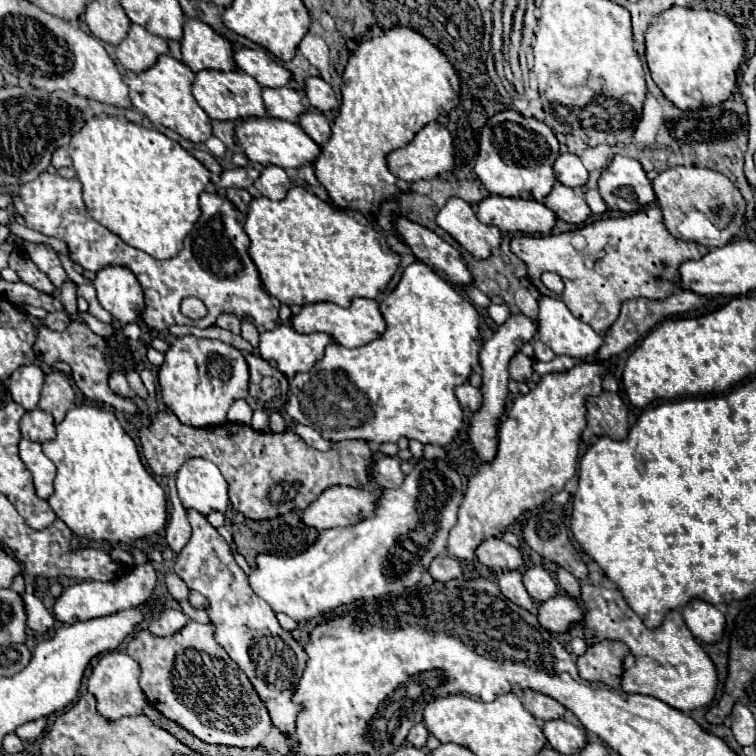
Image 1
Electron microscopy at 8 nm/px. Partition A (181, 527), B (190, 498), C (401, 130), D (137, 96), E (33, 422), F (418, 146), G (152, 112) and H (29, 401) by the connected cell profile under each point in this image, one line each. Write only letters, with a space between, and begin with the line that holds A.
A
B
C
D G
E
F
H

